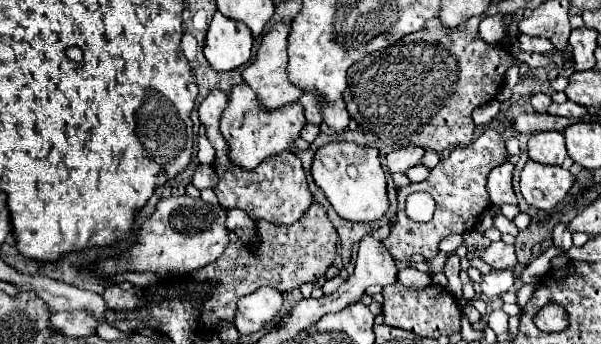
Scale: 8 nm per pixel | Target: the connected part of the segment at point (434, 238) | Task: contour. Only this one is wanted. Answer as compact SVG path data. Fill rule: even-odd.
M487 128L477 140L467 146L455 148L443 158L427 176L427 180L419 184L407 184L397 190L397 220L391 226L391 234L381 240L389 250L393 260L407 262L413 254L421 254L425 260L433 260L439 254L439 242L451 234L465 234L473 230L481 218L481 214L489 208L487 194L487 174L507 160L507 148L501 134L493 128ZM411 192L429 192L437 202L437 210L427 224L417 224L405 214L405 200Z

